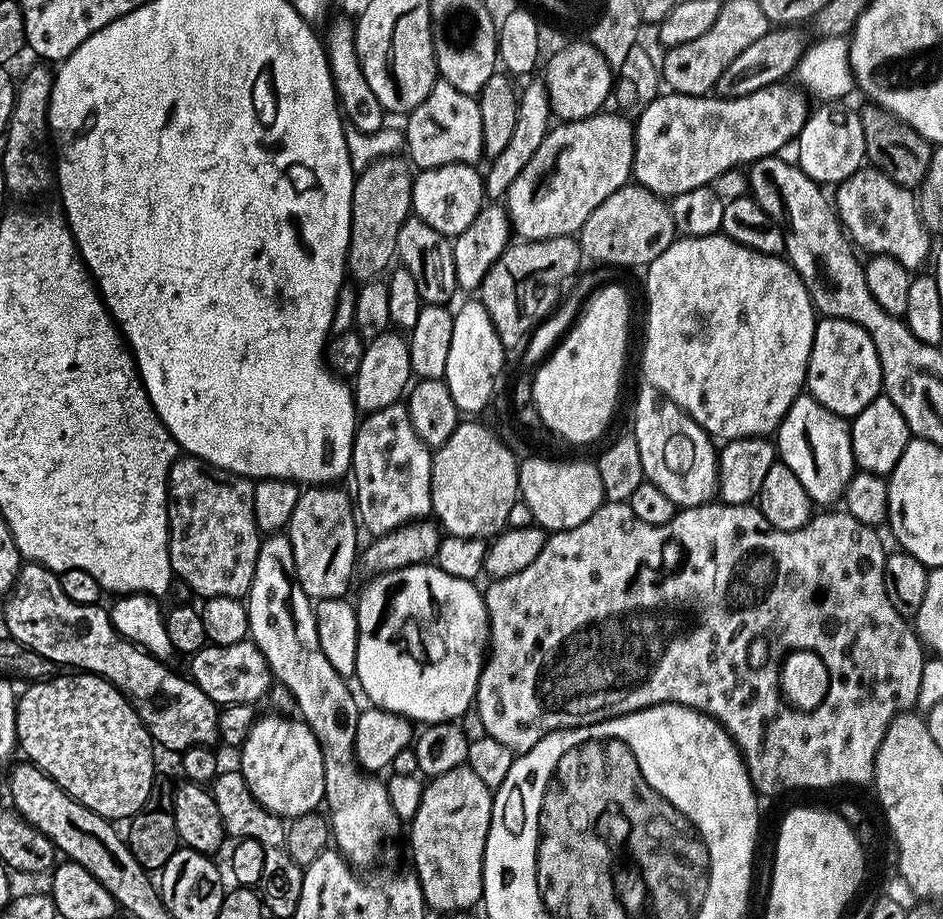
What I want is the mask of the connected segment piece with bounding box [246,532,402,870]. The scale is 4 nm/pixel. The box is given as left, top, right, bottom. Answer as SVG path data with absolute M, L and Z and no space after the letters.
M271 533L261 539L258 558L255 560L254 578L246 597L248 609L248 631L252 642L259 646L266 658L268 668L275 681L286 686L294 696L300 710L299 719L310 726L318 746L322 750L322 770L324 771L324 804L326 815L332 826L332 839L335 851L339 852L353 869L368 870L371 864L380 860L384 847L402 832L402 822L390 806L390 794L387 783L371 772L365 772L354 754L354 730L358 730L358 718L361 705L350 690L349 681L338 674L334 666L326 659L318 639L315 605L311 597L302 590L295 580L294 550L292 539L287 533Z

